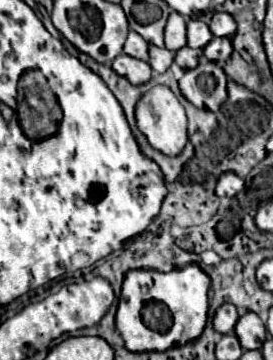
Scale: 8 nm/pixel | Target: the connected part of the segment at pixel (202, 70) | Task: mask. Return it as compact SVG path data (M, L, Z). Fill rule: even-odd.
M200 58L194 70L186 70L178 80L182 96L196 108L208 108L218 112L226 100L226 74L214 62Z

